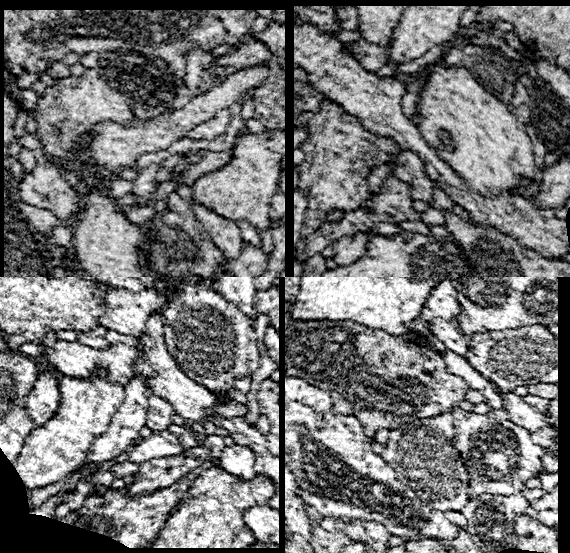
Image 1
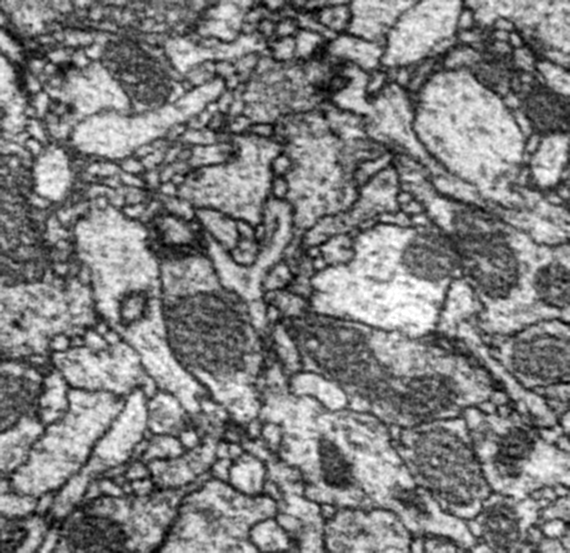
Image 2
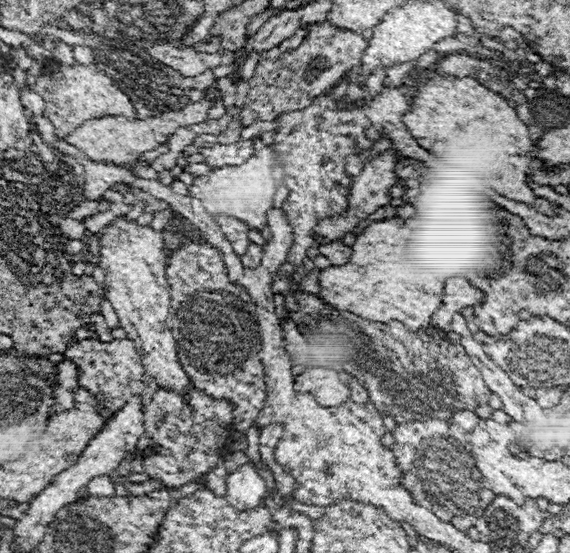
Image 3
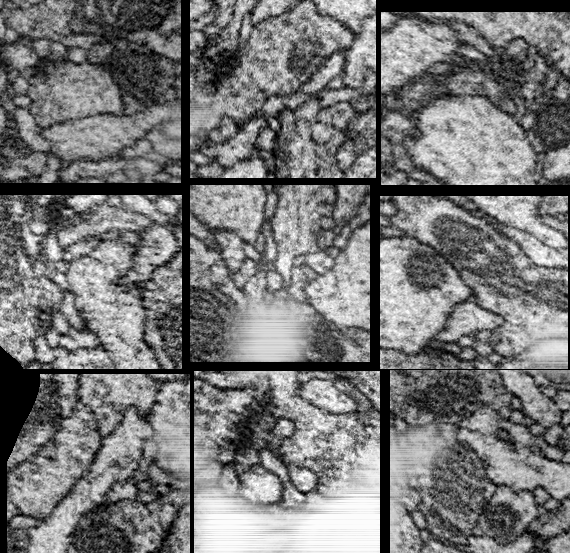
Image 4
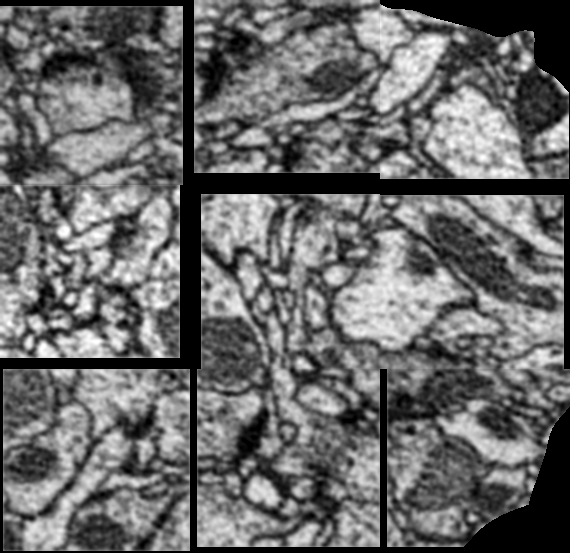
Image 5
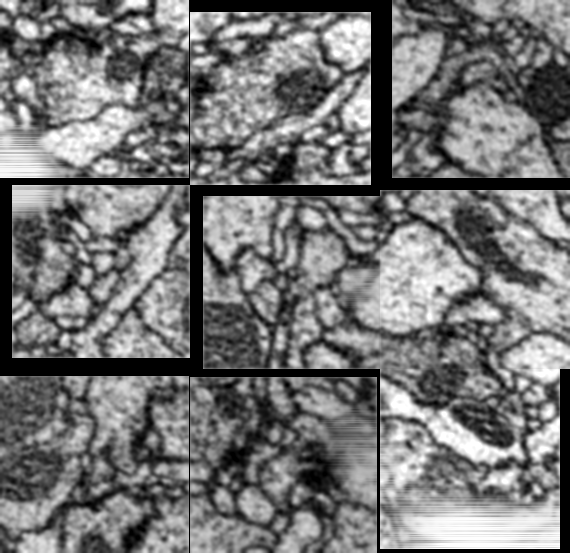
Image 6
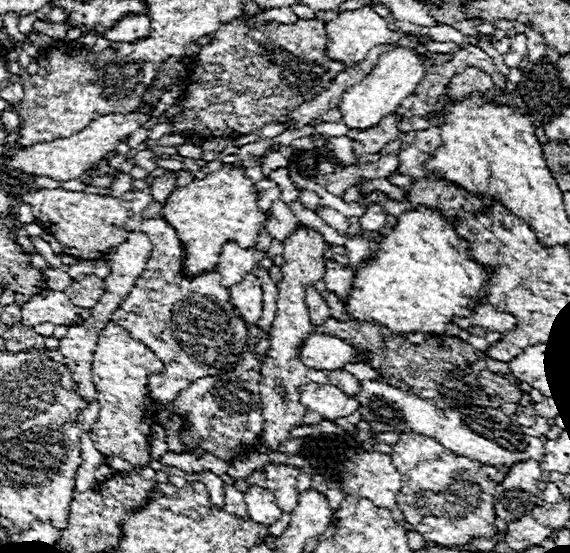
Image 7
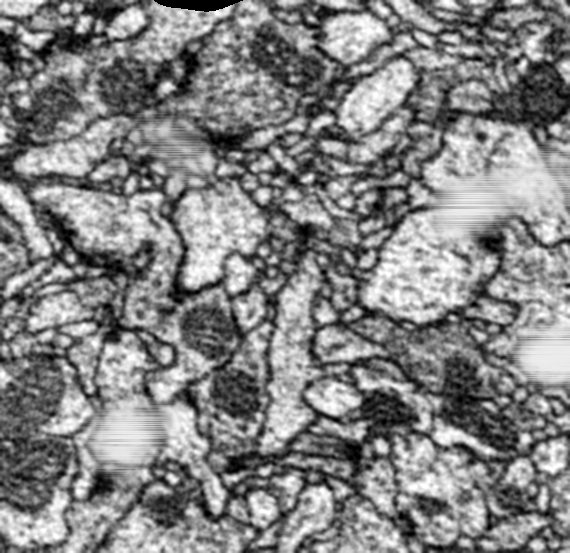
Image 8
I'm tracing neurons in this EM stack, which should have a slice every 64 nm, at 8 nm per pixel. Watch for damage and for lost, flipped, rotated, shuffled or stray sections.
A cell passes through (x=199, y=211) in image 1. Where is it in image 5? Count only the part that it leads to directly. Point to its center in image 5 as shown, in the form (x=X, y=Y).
(x=247, y=269)

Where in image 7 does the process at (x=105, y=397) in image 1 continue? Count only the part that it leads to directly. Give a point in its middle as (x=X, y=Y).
(x=30, y=479)

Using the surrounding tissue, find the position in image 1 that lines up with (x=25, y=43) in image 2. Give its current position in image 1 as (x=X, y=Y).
(x=15, y=51)

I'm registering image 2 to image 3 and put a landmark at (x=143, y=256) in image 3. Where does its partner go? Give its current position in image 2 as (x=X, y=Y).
(x=129, y=255)

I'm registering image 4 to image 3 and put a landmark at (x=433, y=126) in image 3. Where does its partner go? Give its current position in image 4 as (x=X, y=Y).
(x=432, y=142)

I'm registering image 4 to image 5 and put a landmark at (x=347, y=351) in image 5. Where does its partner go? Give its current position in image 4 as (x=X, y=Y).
(x=335, y=332)

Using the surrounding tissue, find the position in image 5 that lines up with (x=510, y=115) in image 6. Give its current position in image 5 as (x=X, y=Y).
(x=493, y=122)

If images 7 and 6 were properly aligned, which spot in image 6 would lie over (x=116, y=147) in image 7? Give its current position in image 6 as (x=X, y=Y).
(x=124, y=138)

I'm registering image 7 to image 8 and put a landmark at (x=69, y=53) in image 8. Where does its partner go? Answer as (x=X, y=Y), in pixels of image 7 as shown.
(x=63, y=56)

